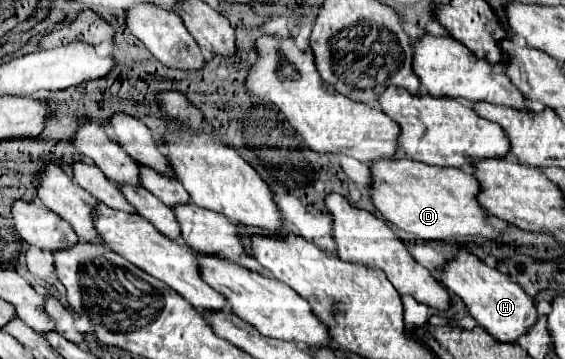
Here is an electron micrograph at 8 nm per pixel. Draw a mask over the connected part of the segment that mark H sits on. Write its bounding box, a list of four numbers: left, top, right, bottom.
[439,250,539,342]

